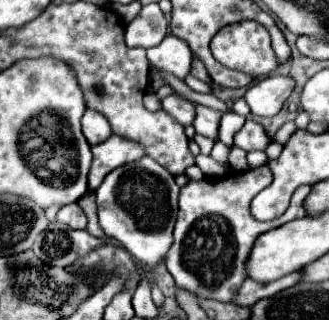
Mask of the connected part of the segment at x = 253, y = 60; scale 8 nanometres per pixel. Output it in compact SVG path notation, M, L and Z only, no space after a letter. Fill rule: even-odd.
M240 21L240 23L224 26L214 35L210 49L216 61L226 65L228 69L248 73L254 79L262 79L264 75L270 75L278 67L276 53L270 47L270 33L266 33L266 29L256 21Z

